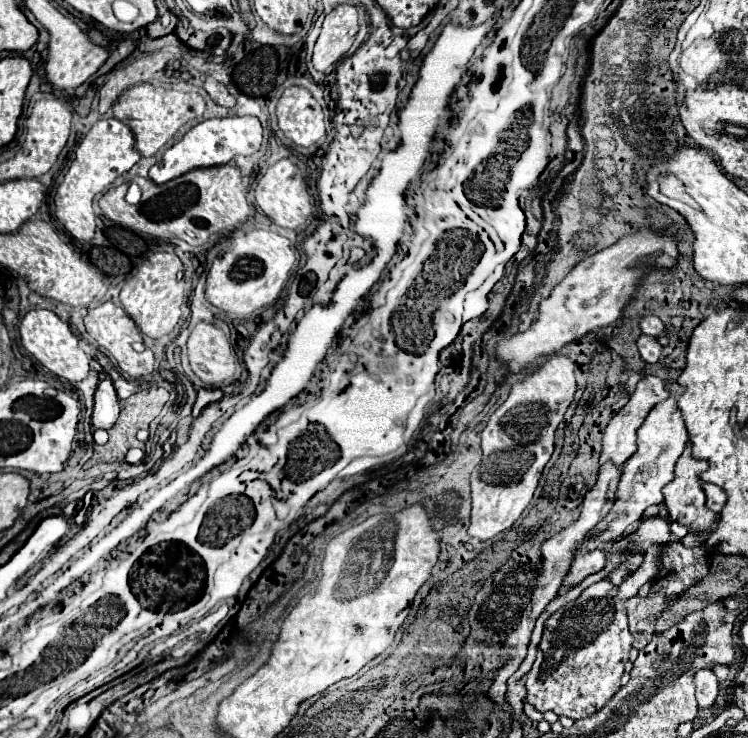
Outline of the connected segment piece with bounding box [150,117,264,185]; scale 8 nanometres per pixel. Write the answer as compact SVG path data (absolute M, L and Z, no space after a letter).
M224 117L224 119L202 121L164 153L162 161L158 161L150 169L150 179L162 185L198 167L216 167L216 165L230 163L232 157L236 155L254 155L260 149L262 135L264 135L264 129L258 117Z

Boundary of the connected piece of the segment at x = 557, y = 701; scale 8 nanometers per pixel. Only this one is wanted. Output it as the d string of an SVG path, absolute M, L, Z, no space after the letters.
M602 579L586 587L576 601L546 619L536 661L526 673L526 703L542 713L554 711L558 715L582 719L602 709L614 697L620 689L620 677L632 647L624 601L616 591L618 589L608 579Z

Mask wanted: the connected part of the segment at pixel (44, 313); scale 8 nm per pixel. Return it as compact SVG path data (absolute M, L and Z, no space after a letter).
M34 309L28 311L20 323L20 337L24 347L54 375L78 383L88 377L88 355L80 349L76 335L72 333L70 325L64 323L54 311L48 309Z

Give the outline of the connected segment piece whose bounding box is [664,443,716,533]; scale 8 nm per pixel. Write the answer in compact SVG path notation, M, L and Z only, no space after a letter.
M690 443L676 461L676 477L664 487L664 503L670 519L696 533L706 533L716 521L716 513L704 507L704 491L700 487L700 471L708 469L708 461L690 457Z

